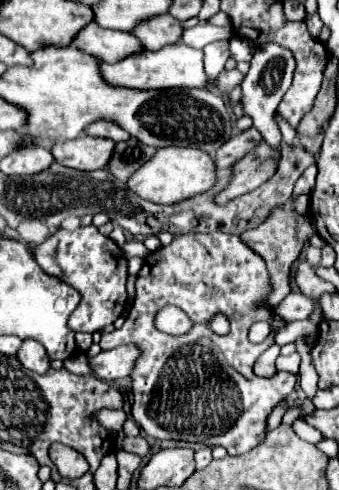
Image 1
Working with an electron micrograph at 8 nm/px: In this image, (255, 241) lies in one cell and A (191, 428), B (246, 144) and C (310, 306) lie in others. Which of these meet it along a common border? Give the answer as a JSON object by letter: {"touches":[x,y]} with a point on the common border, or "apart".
{"A":{"touches":[266,270]},"B":"apart","C":{"touches":[283,299]}}

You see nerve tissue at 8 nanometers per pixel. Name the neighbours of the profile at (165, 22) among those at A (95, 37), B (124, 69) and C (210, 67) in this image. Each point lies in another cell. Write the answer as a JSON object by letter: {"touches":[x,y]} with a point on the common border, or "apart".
{"A":{"touches":[136,39]},"B":{"touches":[161,47]},"C":"apart"}

